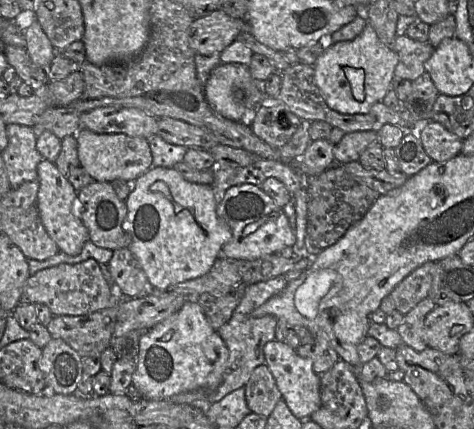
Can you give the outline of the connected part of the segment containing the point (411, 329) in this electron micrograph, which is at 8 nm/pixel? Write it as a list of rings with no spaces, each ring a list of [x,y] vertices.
[[[426,297],[404,315],[402,323],[396,329],[404,344],[416,351],[423,351],[428,347],[422,339],[422,328],[426,315],[435,306],[436,304]]]

